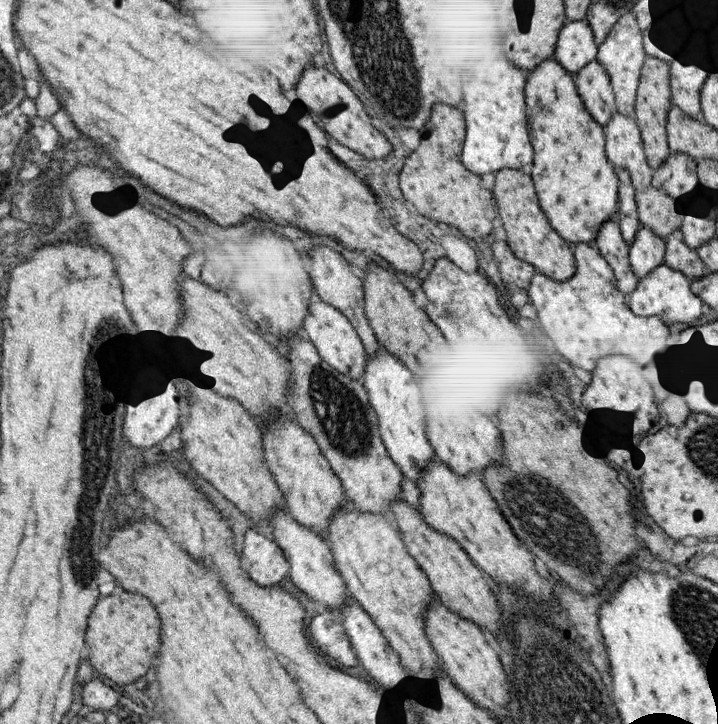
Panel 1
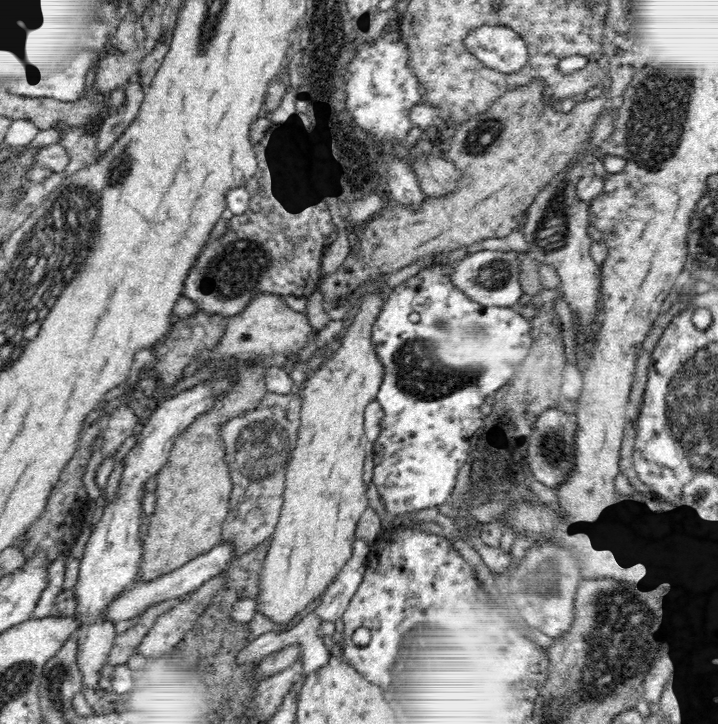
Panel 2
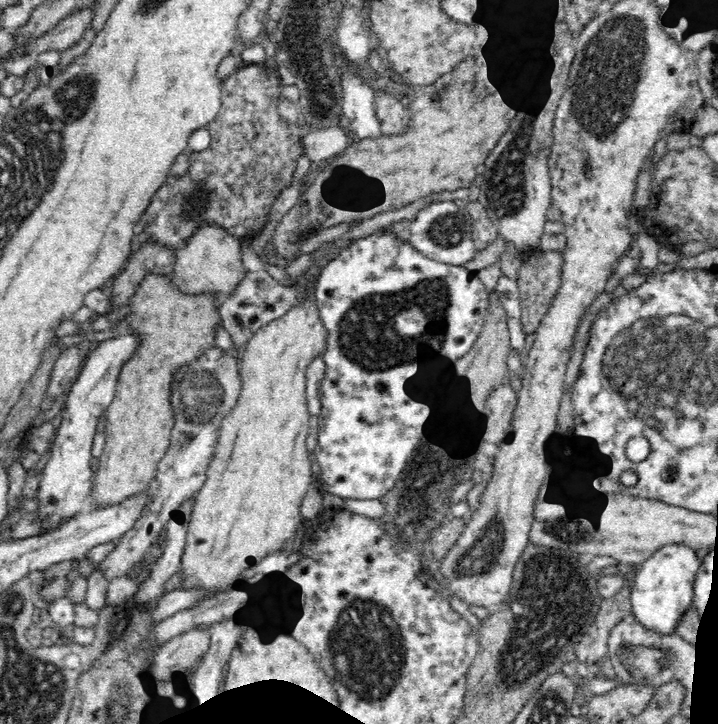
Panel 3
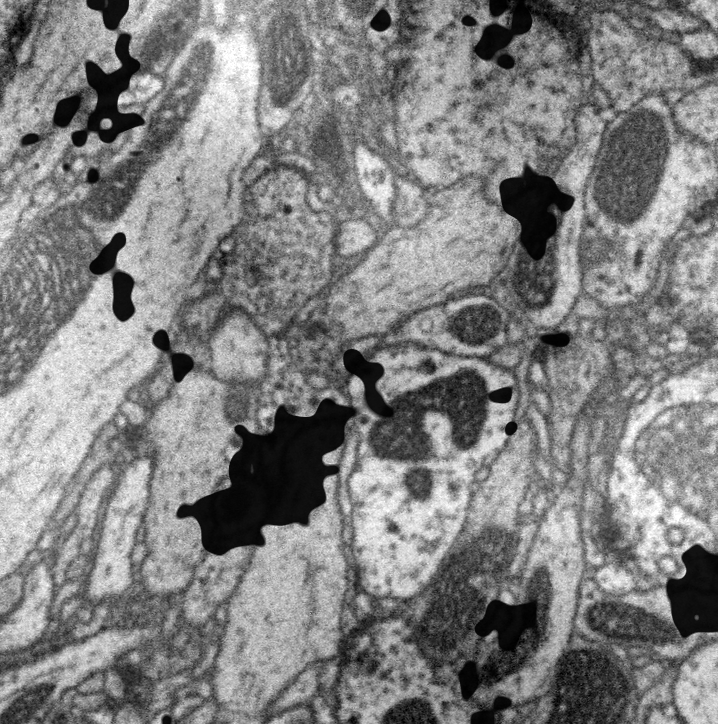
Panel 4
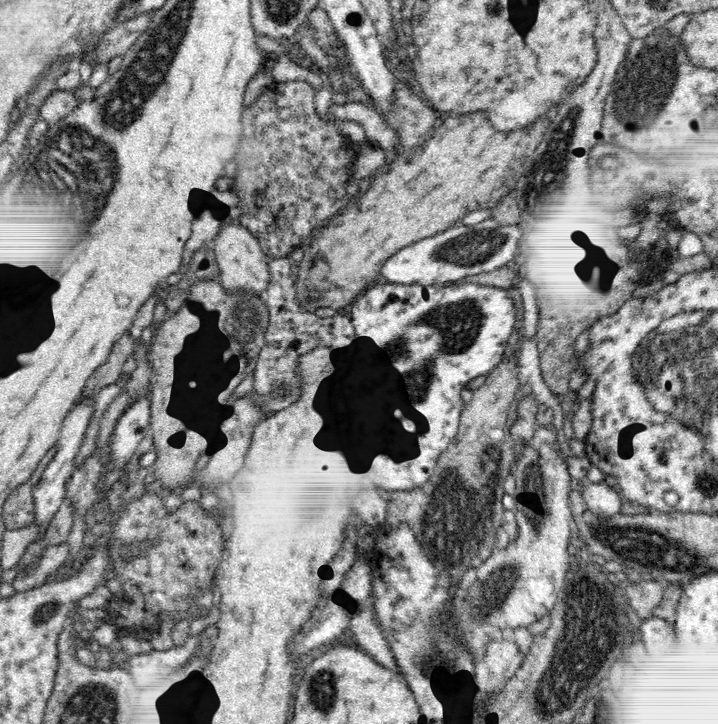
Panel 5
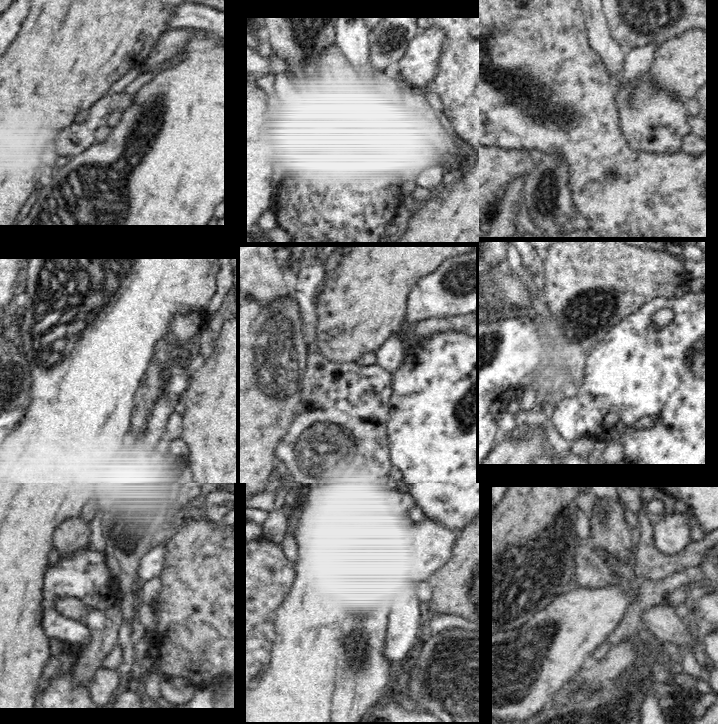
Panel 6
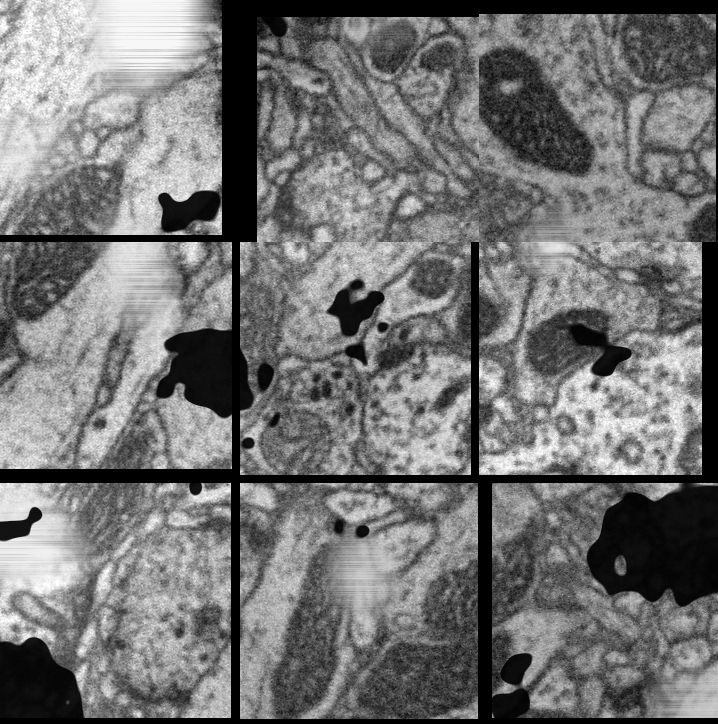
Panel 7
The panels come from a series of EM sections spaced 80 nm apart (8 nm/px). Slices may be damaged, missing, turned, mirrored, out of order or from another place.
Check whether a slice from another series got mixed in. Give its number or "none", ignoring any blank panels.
1

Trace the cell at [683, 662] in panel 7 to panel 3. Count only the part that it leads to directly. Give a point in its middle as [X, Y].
[642, 657]

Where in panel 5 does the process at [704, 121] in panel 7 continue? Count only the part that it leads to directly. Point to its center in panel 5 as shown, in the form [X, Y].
[711, 38]

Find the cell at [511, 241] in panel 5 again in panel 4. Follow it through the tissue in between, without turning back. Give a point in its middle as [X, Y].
[475, 326]

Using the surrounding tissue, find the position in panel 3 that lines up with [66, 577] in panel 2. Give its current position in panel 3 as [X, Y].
[18, 504]

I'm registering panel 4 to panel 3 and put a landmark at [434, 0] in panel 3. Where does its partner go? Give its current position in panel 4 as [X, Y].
[455, 94]

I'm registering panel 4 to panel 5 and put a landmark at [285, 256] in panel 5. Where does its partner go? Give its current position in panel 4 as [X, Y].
[280, 327]

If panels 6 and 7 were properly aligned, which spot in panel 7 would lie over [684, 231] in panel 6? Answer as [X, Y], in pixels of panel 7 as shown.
[664, 249]

